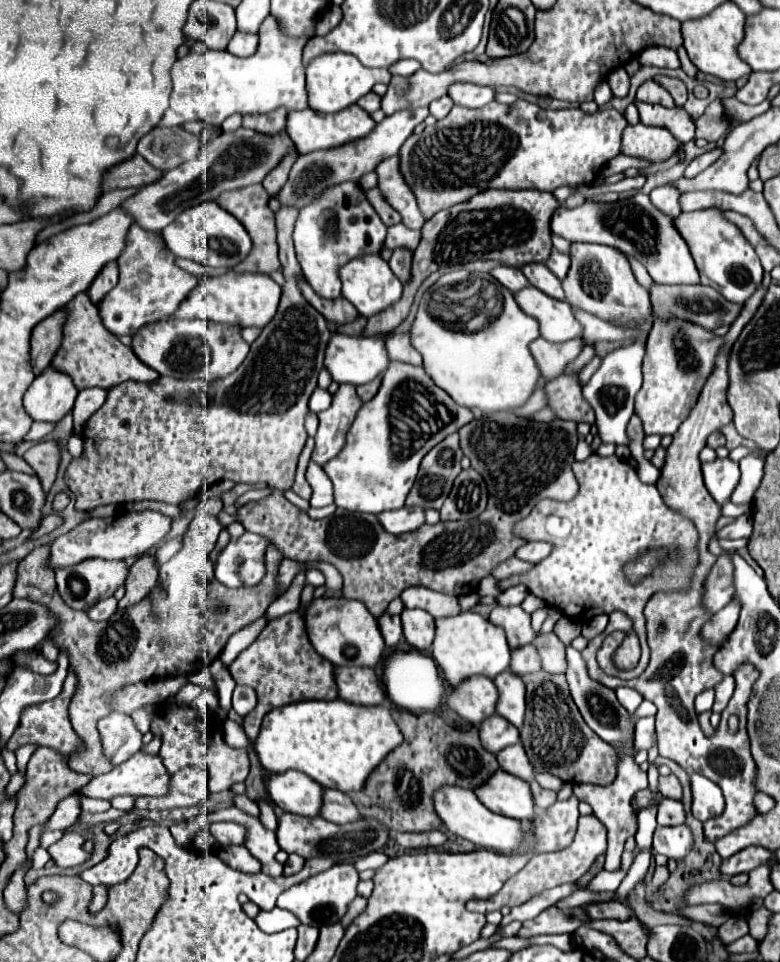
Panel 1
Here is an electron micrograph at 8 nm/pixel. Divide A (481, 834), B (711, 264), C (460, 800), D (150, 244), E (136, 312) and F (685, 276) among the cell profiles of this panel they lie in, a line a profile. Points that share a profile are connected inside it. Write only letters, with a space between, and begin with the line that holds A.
A C
B
D E
F

